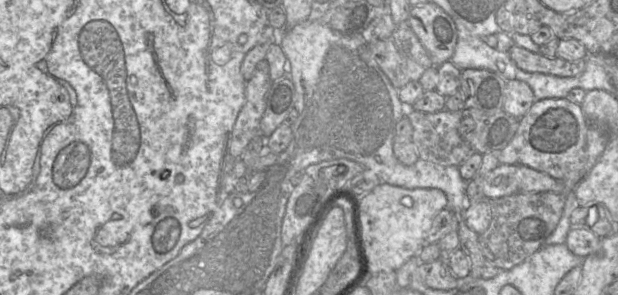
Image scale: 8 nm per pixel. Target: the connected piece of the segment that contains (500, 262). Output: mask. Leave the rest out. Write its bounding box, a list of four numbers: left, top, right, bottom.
[478,191,565,270]

